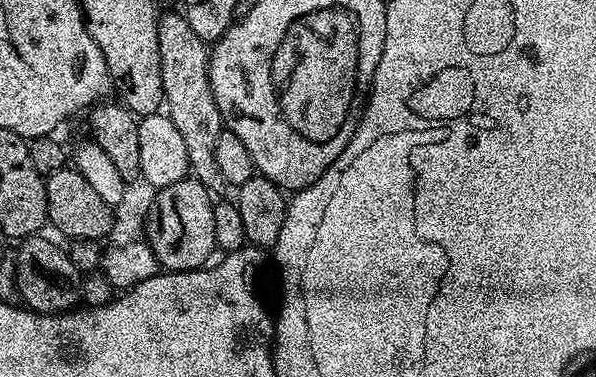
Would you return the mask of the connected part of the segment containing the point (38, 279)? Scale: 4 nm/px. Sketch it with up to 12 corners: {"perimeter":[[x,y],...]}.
{"perimeter":[[47,235],[19,241],[16,282],[31,311],[81,303],[82,274]]}

